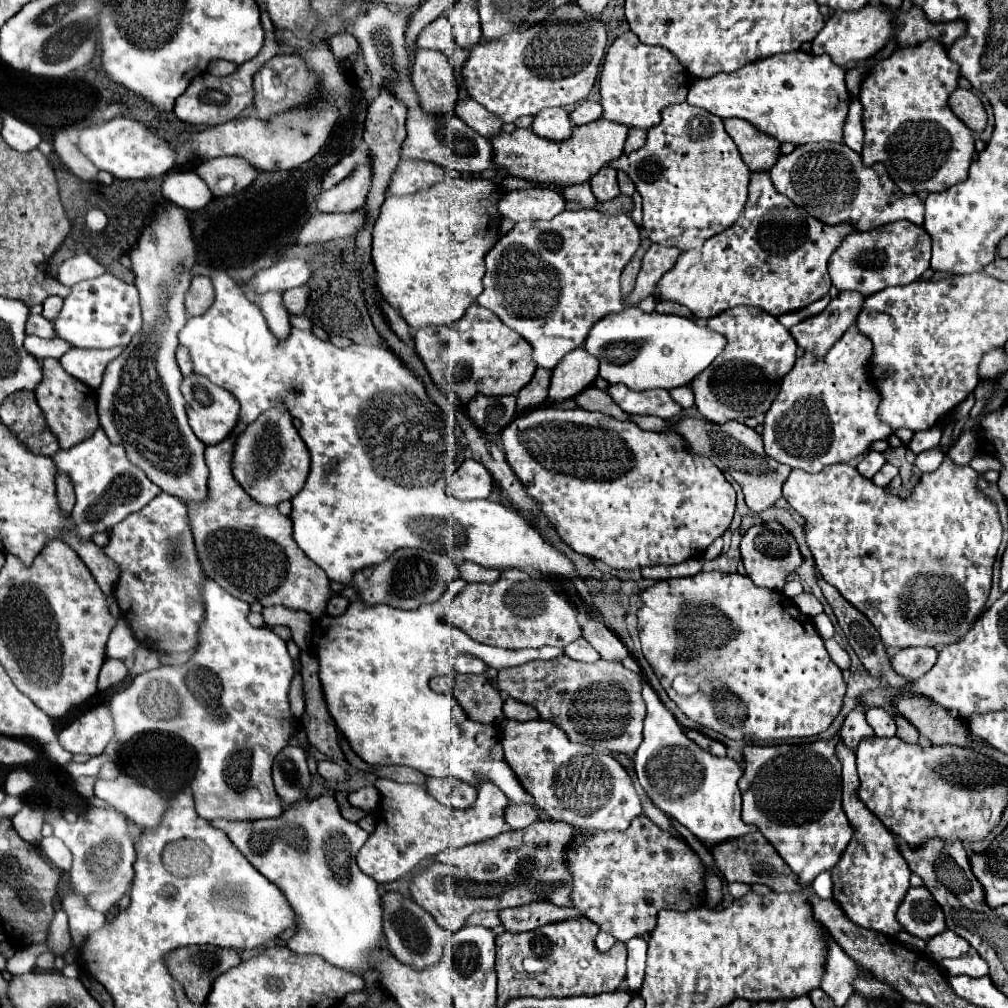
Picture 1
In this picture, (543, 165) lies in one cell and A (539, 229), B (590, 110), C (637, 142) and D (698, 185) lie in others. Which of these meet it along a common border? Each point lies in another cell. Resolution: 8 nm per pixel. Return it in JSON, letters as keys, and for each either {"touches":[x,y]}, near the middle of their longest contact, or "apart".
{"A":"apart","B":{"touches":[588,122]},"C":{"touches":[625,140]},"D":{"touches":[615,158]}}

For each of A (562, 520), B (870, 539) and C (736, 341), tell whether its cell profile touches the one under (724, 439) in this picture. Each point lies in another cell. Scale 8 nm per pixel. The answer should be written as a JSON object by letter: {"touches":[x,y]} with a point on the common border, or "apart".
{"A":{"touches":[696,453]},"B":{"touches":[785,482]},"C":{"touches":[723,422]}}

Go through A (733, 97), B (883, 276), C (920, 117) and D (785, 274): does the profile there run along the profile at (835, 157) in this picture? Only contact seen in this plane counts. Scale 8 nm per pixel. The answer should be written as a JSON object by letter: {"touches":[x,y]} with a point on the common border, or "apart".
{"A":{"touches":[819,141]},"B":{"touches":[891,222]},"C":{"touches":[885,169]},"D":{"touches":[805,208]}}

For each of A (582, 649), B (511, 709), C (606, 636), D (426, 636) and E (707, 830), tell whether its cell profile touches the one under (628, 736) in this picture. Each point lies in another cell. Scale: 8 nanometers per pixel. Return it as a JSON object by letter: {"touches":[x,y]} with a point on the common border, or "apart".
{"A":{"touches":[579,660]},"B":{"touches":[524,704]},"C":{"touches":[610,660]},"D":{"touches":[530,661]},"E":{"touches":[643,720]}}

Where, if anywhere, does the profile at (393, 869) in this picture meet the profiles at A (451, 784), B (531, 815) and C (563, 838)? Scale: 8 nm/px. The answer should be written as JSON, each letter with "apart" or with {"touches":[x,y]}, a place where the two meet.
{"A":{"touches":[445,804]},"B":{"touches":[504,816]},"C":{"touches":[470,844]}}

